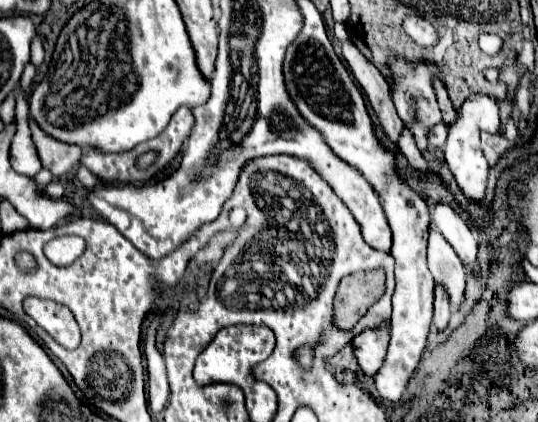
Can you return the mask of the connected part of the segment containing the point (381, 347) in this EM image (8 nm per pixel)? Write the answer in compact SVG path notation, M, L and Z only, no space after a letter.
M385 321L381 327L375 329L363 329L359 335L355 335L353 343L353 353L357 357L357 363L361 365L361 369L367 375L375 375L387 355L387 347L389 347L389 339L391 339L391 323Z

